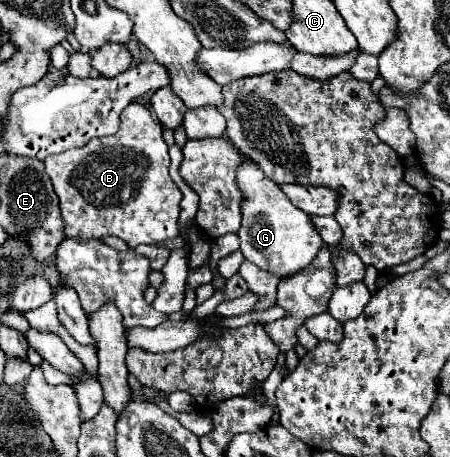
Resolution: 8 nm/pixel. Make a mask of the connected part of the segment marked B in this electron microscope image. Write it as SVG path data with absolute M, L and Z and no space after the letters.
M132 102L122 112L120 130L112 136L96 138L86 144L86 148L74 148L72 152L62 152L60 156L48 156L44 160L46 172L54 184L54 190L60 198L60 210L66 224L66 236L84 236L84 238L104 238L118 236L128 246L136 248L138 244L154 244L160 240L178 236L178 214L182 192L172 182L168 174L170 156L168 146L162 138L162 126L154 126L150 112L144 104Z

